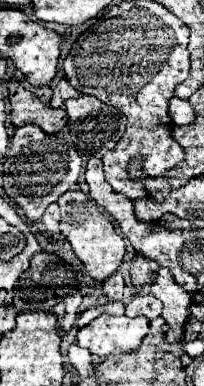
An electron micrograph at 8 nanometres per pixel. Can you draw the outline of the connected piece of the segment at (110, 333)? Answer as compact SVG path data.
M102 314L88 326L78 330L78 346L92 354L106 358L118 352L136 350L142 338L148 334L150 322L144 316L110 316Z

